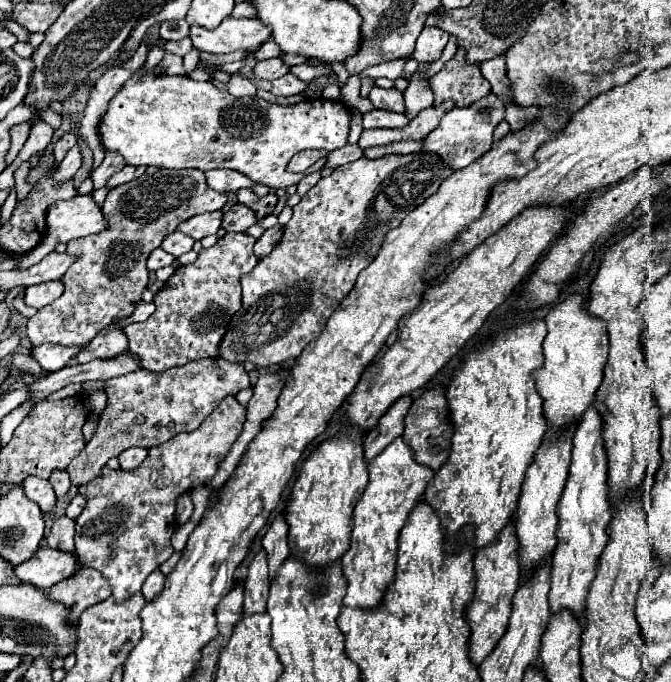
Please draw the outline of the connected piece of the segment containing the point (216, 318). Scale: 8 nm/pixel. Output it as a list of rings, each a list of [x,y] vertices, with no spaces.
[[[226,233],[210,249],[202,249],[192,265],[178,267],[176,273],[154,295],[156,311],[144,323],[124,327],[128,351],[138,357],[140,367],[148,371],[166,371],[186,361],[218,357],[220,339],[234,313],[240,311],[240,277],[258,263],[253,252],[256,240],[246,233]]]

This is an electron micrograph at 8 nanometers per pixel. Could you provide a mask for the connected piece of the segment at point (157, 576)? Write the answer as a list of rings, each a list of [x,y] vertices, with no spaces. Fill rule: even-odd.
[[[157,568],[145,580],[141,592],[143,596],[151,601],[163,589],[166,577]]]

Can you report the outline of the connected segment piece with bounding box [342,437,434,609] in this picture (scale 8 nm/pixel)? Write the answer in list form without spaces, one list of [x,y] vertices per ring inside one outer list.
[[[400,437],[390,443],[372,463],[368,463],[368,473],[370,479],[366,491],[354,507],[352,543],[348,553],[342,557],[342,573],[348,581],[344,605],[360,609],[378,607],[390,583],[394,583],[400,529],[406,525],[408,515],[422,499],[426,485],[434,477],[434,471],[430,467],[418,465],[414,461],[410,447]]]

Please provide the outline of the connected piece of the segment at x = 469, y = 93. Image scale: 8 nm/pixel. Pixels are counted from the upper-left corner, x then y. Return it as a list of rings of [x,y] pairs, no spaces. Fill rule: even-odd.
[[[458,49],[444,69],[432,77],[432,93],[436,97],[436,105],[452,99],[456,107],[468,107],[490,93],[490,83],[482,77],[476,63],[470,65],[464,59],[464,49]]]

